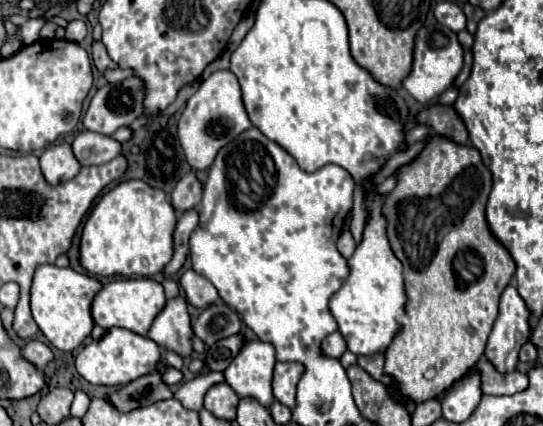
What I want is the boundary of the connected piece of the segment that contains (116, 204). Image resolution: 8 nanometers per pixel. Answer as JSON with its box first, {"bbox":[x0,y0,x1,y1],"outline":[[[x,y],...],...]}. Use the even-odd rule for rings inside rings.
{"bbox":[80,180,176,276],"outline":[[[126,180],[106,192],[94,206],[84,224],[80,242],[80,262],[94,276],[154,276],[164,270],[172,258],[172,232],[176,226],[176,212],[168,202],[164,190],[152,188],[144,180]]]}

